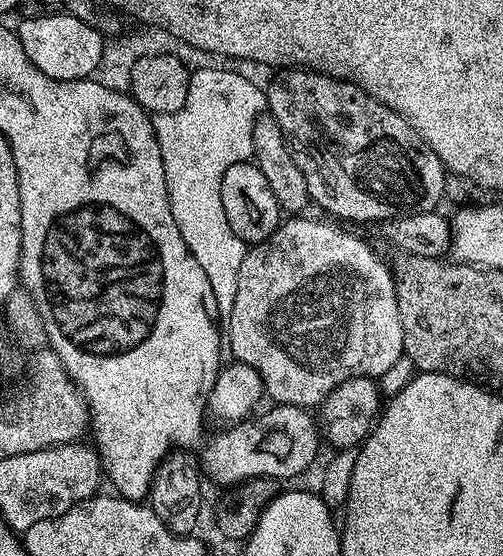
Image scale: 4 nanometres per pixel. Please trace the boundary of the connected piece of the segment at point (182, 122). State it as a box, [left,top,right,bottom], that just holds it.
[152,67,266,313]

